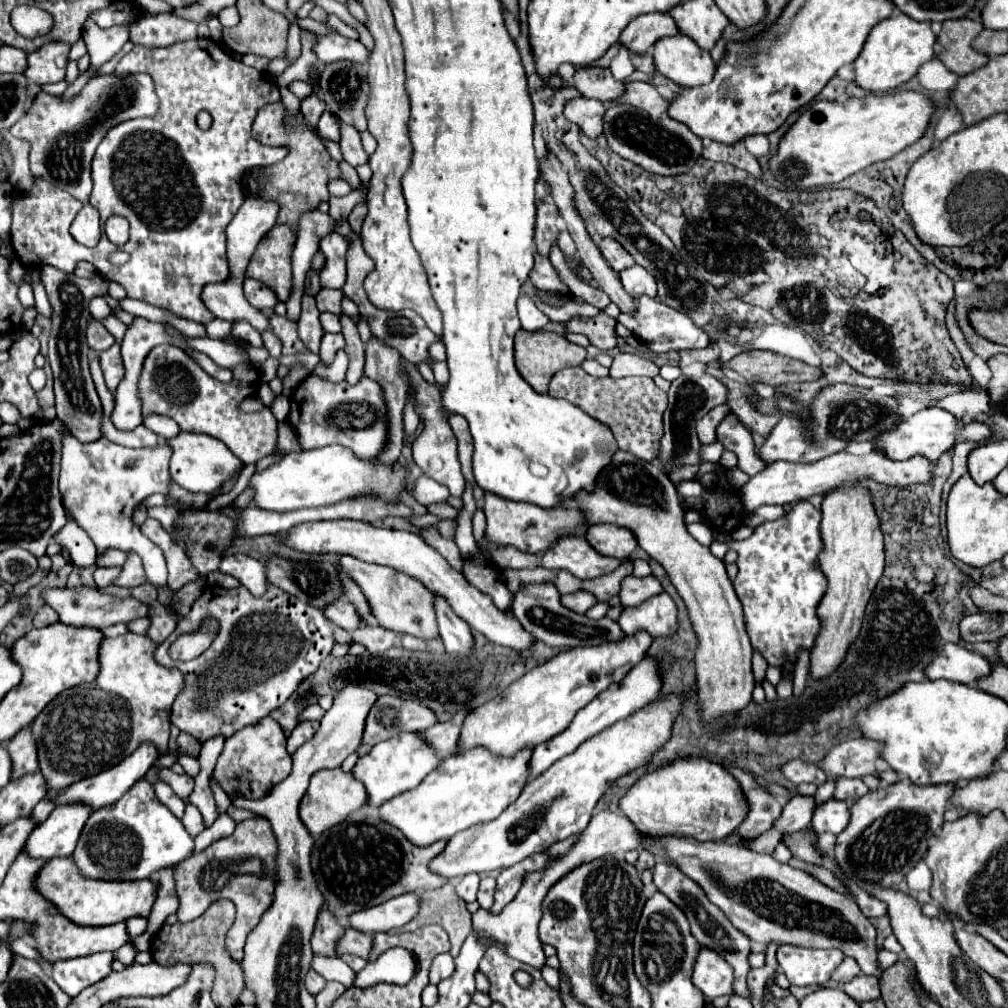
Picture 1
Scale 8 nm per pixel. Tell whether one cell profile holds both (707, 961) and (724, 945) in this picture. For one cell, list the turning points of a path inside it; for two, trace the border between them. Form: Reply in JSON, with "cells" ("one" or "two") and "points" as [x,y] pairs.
{"cells":"two","points":[[701,947],[711,948],[732,966],[735,995]]}

